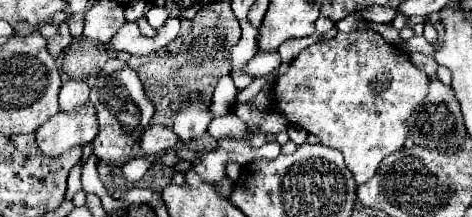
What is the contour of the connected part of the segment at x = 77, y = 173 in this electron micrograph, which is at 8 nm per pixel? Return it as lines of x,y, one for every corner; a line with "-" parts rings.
78,163
71,169
67,180
65,200
71,201
75,193
82,189
81,174
83,165
84,164

